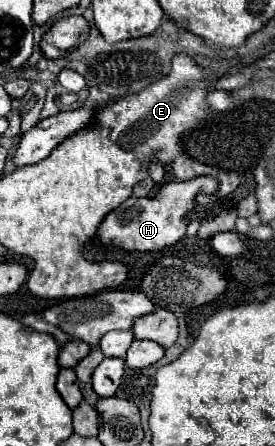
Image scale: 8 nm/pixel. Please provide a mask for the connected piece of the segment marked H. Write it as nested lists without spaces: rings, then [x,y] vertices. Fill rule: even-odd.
[[[200,176],[190,181],[172,181],[162,185],[158,197],[130,197],[118,209],[110,211],[98,227],[98,241],[102,245],[120,247],[126,251],[160,251],[174,245],[186,233],[184,215],[194,209],[194,197],[198,193],[214,195],[218,191],[218,181],[211,176]]]

